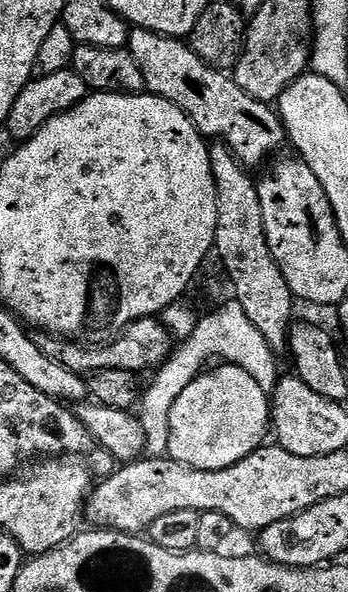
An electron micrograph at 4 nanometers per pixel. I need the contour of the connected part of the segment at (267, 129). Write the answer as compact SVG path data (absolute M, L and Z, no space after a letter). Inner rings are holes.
M133 27L130 51L144 75L144 87L151 95L177 104L195 124L200 135L225 144L245 166L260 164L271 152L286 144L284 121L272 104L250 98L227 71L211 68L183 39L159 36L145 28Z

